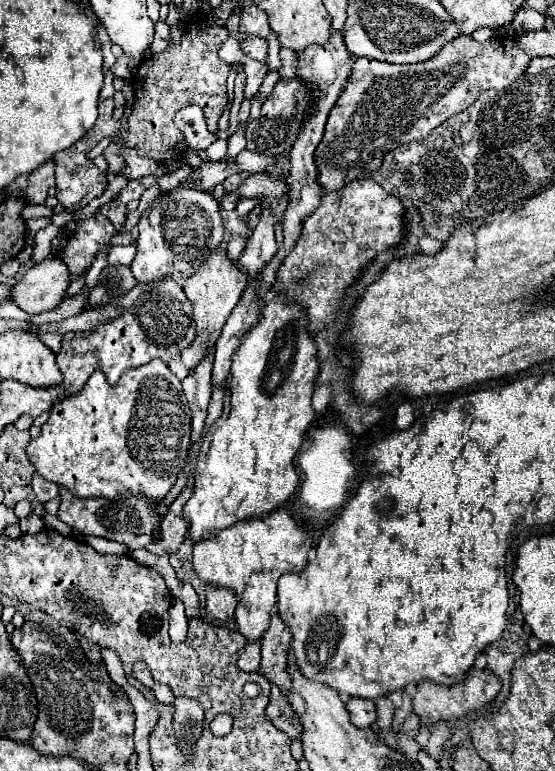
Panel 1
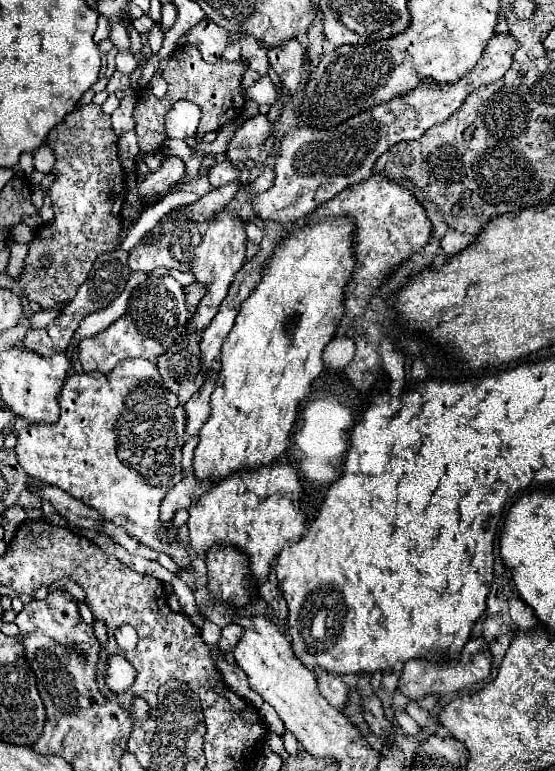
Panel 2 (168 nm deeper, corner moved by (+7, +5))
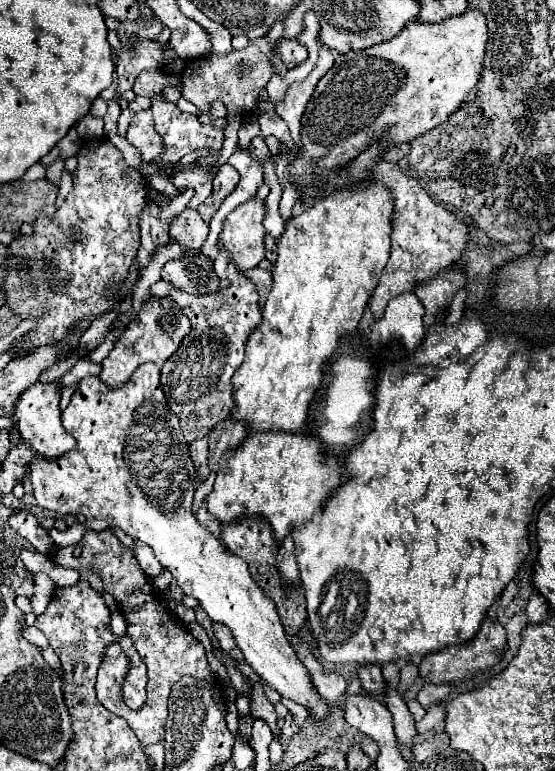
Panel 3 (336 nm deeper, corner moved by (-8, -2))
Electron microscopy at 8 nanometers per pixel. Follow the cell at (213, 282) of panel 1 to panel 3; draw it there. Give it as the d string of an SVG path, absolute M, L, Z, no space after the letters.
M250 198L236 206L222 224L220 248L232 254L232 264L238 270L250 270L264 258L264 212L264 202Z

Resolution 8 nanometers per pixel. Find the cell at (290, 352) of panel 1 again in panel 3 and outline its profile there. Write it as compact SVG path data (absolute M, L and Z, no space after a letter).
M360 184L360 186L354 186L352 190L340 190L338 194L328 194L326 198L320 198L316 200L316 204L308 206L302 214L298 216L292 216L288 220L288 226L282 234L282 238L278 240L278 258L276 258L276 264L274 264L274 270L272 270L272 288L270 288L270 294L264 302L264 308L262 308L262 320L260 320L260 326L256 326L256 330L250 334L248 342L246 342L246 356L244 356L244 362L238 366L236 374L232 376L232 400L234 400L234 408L230 412L230 418L232 420L238 420L238 422L244 422L246 428L248 428L248 434L256 434L256 432L272 432L272 430L282 430L282 432L290 432L290 434L302 434L302 426L306 424L306 418L308 418L308 406L310 406L310 400L314 398L322 378L324 378L324 366L330 362L330 358L338 352L342 340L346 336L352 336L356 334L356 328L358 328L358 322L364 314L364 308L374 292L374 288L378 286L378 278L388 262L388 254L390 254L390 216L392 216L392 194L388 194L388 190L380 184Z

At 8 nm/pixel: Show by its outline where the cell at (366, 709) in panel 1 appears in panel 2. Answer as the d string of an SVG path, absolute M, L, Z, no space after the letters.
M321 667L313 669L317 675L317 689L319 693L337 709L343 709L347 703L347 683L337 675L337 673L329 673Z

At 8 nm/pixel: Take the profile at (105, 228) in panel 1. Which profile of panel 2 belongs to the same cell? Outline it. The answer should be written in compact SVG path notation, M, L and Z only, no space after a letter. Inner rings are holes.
M89 103L73 109L47 137L49 147L55 151L57 163L53 173L57 179L47 189L53 201L55 219L51 225L41 225L29 245L27 269L33 279L21 279L21 289L27 301L35 301L43 311L67 305L77 287L87 279L95 259L101 253L109 253L119 245L121 233L121 207L125 199L125 171L117 157L117 135L111 127L111 117L101 111L99 105ZM39 257L49 257L51 267L43 271L39 267Z

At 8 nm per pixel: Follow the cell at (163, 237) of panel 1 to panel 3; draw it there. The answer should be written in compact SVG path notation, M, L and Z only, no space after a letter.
M182 254L178 260L170 260L162 268L162 280L180 286L190 294L218 292L218 276L212 268L212 260L200 254Z

